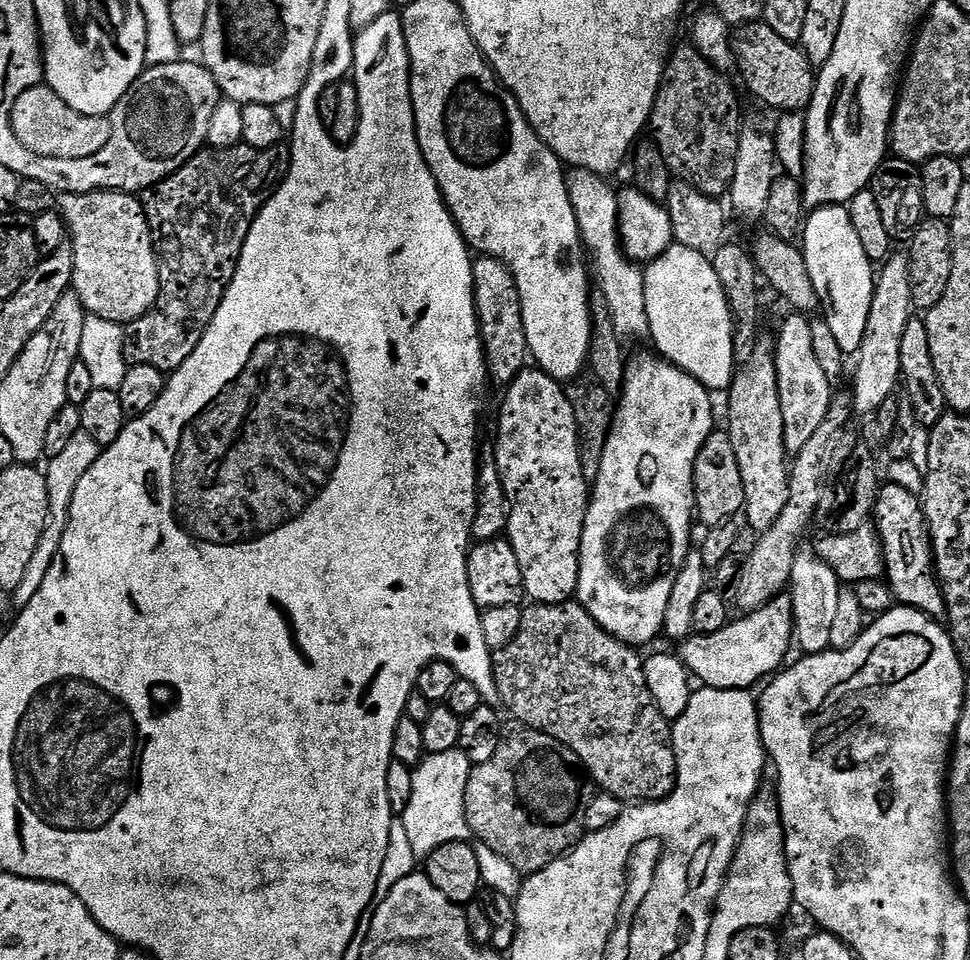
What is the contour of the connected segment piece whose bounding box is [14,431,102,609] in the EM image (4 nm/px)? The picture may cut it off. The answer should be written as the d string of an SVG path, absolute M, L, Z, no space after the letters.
M79 432L70 438L67 444L58 455L51 457L47 461L48 468L44 472L46 478L46 494L48 495L48 517L46 518L46 530L42 530L42 538L38 538L38 546L34 549L34 554L30 558L26 575L23 576L22 582L18 582L14 593L14 604L17 609L27 606L30 598L38 594L38 589L42 587L42 582L46 582L46 574L50 566L60 555L60 543L62 534L66 530L66 522L70 514L70 502L74 498L74 490L78 490L78 482L82 482L82 474L94 466L94 462L100 457L102 448L90 438L90 434Z

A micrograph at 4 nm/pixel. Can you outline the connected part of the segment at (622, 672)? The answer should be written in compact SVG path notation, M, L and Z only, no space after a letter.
M575 599L567 600L564 604L533 603L528 607L532 608L523 609L522 626L518 626L518 634L514 634L514 640L492 653L492 673L498 686L500 704L508 707L509 714L513 716L511 719L534 730L542 730L550 734L550 738L562 742L562 746L574 750L574 754L588 769L589 777L599 791L614 794L614 798L625 802L651 802L669 796L676 784L676 751L672 745L672 724L662 714L662 710L658 710L650 694L650 686L646 686L644 660L636 653L639 651L633 645L624 644L606 630L602 630L602 626L598 626L598 622L594 622L594 618L590 618L590 614Z

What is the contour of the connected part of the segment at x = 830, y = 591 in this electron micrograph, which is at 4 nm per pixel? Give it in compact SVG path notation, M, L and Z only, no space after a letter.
M797 551L792 566L792 583L790 599L792 601L792 634L795 647L801 653L813 656L830 649L830 633L832 623L836 619L838 594L842 591L842 581L818 558L815 551Z

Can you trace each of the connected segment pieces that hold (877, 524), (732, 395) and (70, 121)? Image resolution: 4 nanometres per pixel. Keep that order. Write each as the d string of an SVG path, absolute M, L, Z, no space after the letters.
M884 482L876 493L876 505L872 508L874 527L880 536L880 548L884 552L884 576L897 605L912 608L923 616L931 616L940 622L948 615L940 579L936 577L936 565L932 558L932 540L928 537L928 525L924 522L924 506L919 495L905 487Z
M765 338L757 339L754 346L753 353L750 354L750 358L746 358L737 367L732 383L728 385L726 389L726 395L728 395L728 425L726 425L726 431L730 438L730 446L734 446L734 458L738 458L738 471L742 474L742 490L744 491L744 510L742 513L743 519L748 519L748 524L753 528L756 534L764 532L770 526L774 526L774 522L778 518L778 514L784 509L785 503L788 500L788 478L790 475L789 465L784 464L786 459L786 453L784 451L784 431L782 430L782 402L780 401L780 395L778 394L778 370L776 369L776 350L771 339L764 340Z
M47 86L26 90L26 94L14 102L12 129L26 150L59 160L90 158L90 154L98 154L98 150L112 143L112 121L108 116L78 114L78 110L66 106L66 102L62 102L62 98Z

